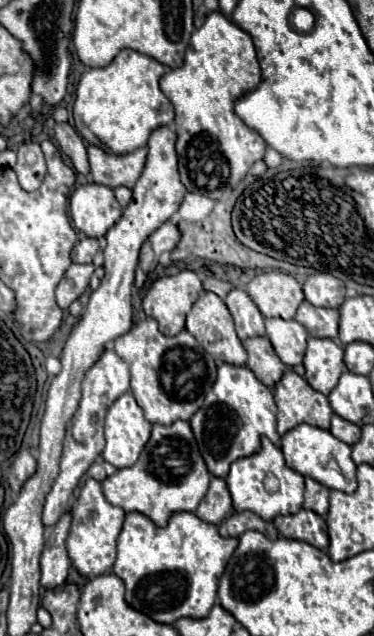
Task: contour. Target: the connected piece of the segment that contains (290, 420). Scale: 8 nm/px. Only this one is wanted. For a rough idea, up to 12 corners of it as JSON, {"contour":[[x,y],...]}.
{"contour":[[286,369],[274,387],[278,433],[330,427],[328,397]]}

